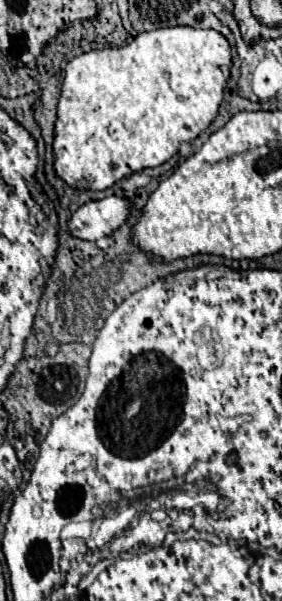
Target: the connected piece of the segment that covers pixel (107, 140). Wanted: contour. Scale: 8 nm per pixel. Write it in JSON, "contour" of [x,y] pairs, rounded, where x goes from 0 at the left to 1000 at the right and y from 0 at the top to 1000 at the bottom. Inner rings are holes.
{"contour":[[[578,45],[550,52],[493,55],[457,75],[408,78],[408,82],[358,82],[358,85],[316,85],[266,98],[252,98],[230,111],[230,131],[216,145],[216,161],[202,171],[202,198],[195,198],[195,228],[188,228],[188,285],[202,295],[216,295],[245,311],[273,314],[316,314],[316,318],[372,318],[408,301],[457,295],[500,281],[557,278],[585,268],[599,268],[628,251],[642,238],[684,235],[727,211],[770,195],[791,148],[812,131],[812,111],[819,111],[819,85],[798,62],[755,48],[684,48],[684,45]]]}

